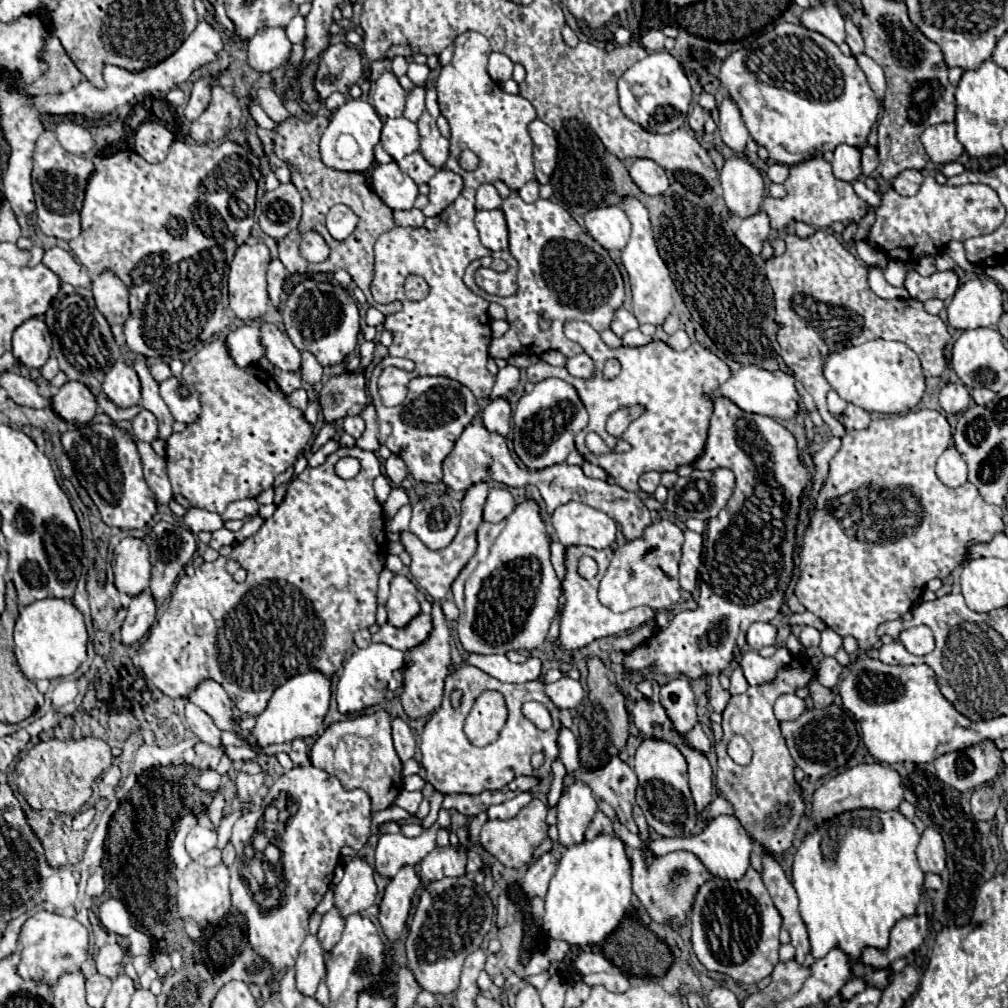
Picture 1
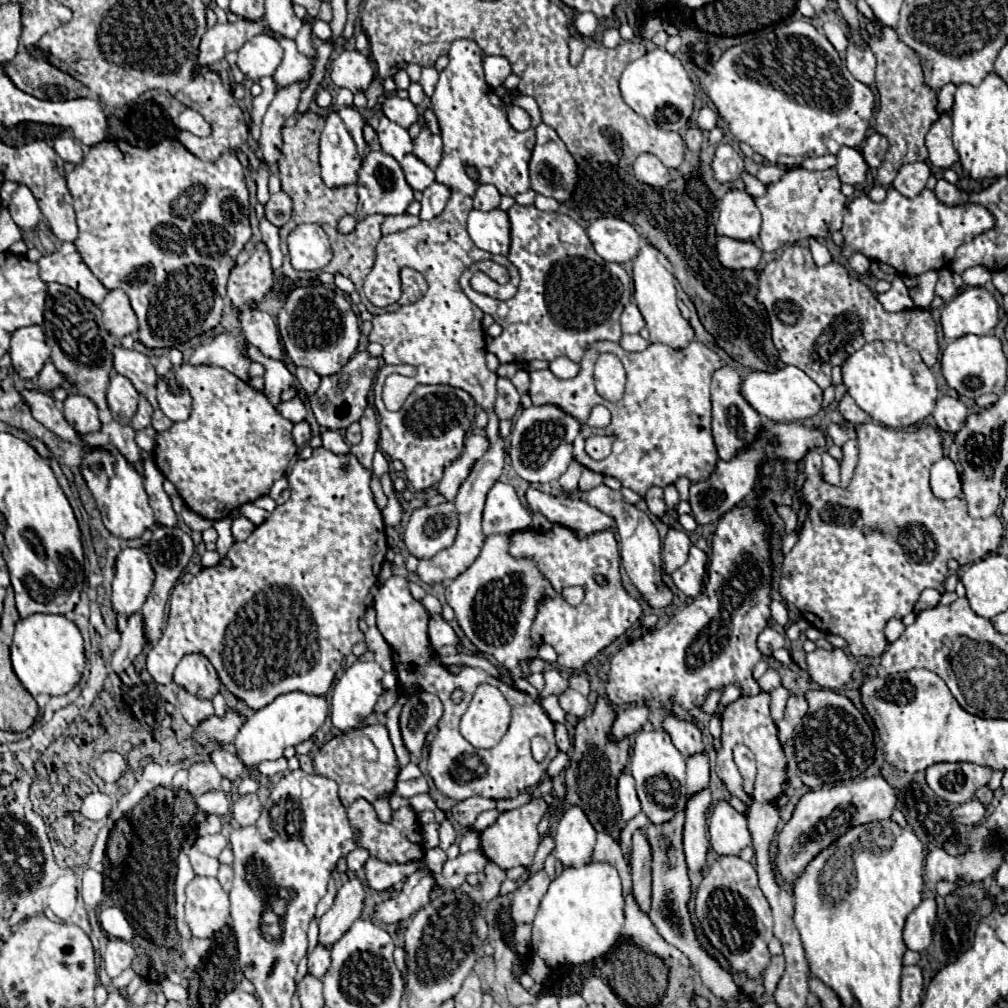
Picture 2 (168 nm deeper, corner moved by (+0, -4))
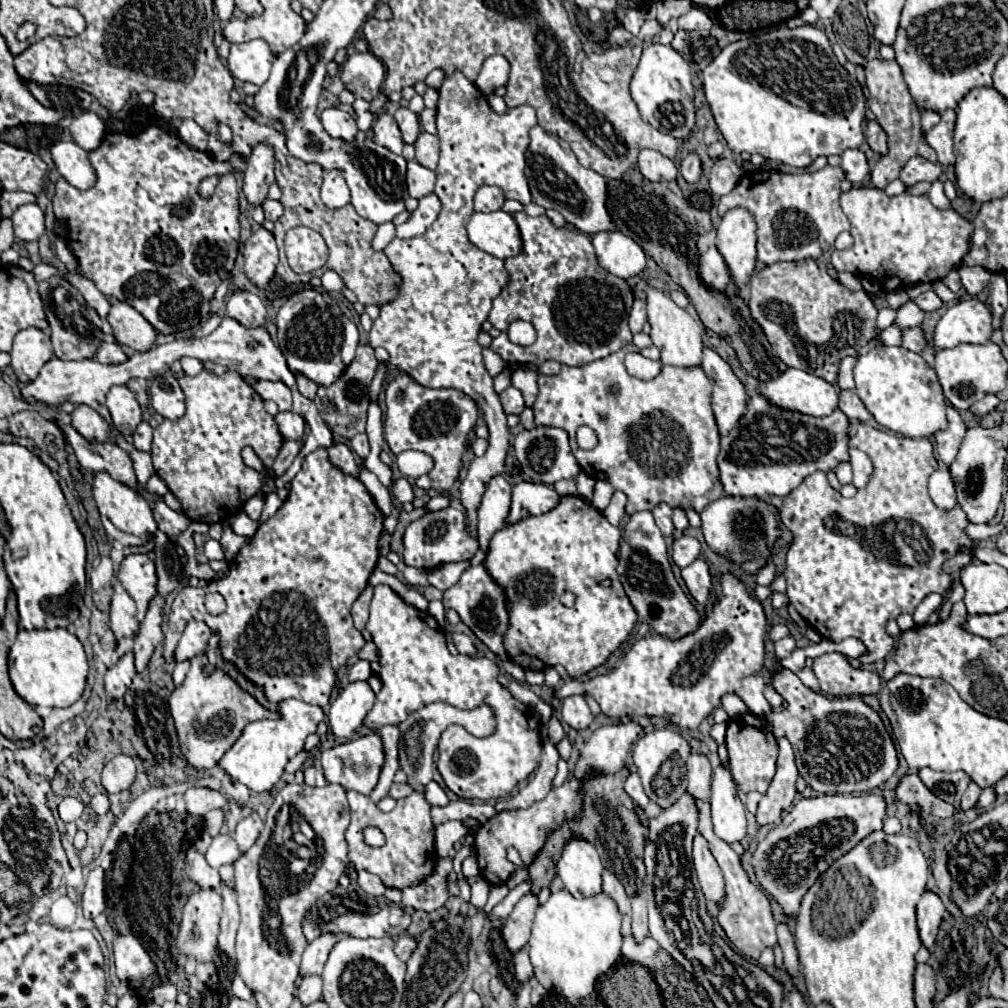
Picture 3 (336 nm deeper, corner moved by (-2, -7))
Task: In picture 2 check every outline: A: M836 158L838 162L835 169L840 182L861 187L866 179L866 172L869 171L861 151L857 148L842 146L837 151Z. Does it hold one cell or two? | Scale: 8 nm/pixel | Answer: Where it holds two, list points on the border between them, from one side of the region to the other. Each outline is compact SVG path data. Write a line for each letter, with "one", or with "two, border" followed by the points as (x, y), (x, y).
A: one

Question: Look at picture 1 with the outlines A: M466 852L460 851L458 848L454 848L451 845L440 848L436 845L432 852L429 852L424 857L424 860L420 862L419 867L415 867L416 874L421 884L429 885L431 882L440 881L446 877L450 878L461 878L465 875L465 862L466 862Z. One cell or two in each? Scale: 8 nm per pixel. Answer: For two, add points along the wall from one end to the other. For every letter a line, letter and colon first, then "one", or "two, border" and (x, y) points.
A: one

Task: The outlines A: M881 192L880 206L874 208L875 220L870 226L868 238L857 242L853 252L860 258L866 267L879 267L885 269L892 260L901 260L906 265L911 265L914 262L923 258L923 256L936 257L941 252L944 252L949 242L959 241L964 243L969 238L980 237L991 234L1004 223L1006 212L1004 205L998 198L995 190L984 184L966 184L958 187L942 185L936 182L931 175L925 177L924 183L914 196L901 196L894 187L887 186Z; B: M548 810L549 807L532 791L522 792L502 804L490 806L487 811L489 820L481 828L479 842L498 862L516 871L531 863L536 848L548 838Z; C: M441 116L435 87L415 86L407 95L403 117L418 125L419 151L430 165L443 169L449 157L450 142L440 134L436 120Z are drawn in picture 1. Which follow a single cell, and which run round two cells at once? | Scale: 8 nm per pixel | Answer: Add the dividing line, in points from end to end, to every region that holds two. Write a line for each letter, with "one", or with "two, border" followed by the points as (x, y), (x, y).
A: two, border (864, 241), (879, 249), (889, 259)
B: two, border (534, 796), (512, 817), (508, 819), (489, 819)
C: two, border (425, 89), (424, 109), (417, 122)

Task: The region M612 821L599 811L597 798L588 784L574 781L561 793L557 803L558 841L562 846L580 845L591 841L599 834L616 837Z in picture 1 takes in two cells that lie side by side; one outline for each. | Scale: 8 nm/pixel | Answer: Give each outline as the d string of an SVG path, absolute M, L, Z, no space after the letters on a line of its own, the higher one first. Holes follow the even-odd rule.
M574 781L561 793L557 803L557 843L569 848L584 842L585 832L597 812L597 798L592 794L590 786Z
M597 812L589 824L588 831L585 832L585 841L594 840L599 834L608 834L609 836L616 837L612 823L604 812Z

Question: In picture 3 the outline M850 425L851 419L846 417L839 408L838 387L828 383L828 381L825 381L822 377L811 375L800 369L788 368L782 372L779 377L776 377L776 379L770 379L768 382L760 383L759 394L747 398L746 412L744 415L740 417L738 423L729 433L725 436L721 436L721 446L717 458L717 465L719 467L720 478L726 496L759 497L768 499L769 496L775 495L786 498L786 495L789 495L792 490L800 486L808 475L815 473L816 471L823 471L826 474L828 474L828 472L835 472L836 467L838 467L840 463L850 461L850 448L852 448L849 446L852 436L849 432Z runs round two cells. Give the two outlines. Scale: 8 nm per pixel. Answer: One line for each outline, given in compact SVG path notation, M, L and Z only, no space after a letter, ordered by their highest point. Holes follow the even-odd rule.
M788 368L776 379L760 383L759 394L766 397L770 404L777 405L779 408L805 413L812 417L827 417L839 408L839 392L836 385L828 383L822 377L796 368Z
M762 394L747 398L746 412L738 423L725 436L721 436L721 446L717 458L720 478L726 496L759 497L769 496L786 498L790 492L804 482L808 475L816 471L835 472L840 463L850 461L849 442L852 434L849 429L851 419L840 408L827 417L812 417L805 413L782 409L770 404Z

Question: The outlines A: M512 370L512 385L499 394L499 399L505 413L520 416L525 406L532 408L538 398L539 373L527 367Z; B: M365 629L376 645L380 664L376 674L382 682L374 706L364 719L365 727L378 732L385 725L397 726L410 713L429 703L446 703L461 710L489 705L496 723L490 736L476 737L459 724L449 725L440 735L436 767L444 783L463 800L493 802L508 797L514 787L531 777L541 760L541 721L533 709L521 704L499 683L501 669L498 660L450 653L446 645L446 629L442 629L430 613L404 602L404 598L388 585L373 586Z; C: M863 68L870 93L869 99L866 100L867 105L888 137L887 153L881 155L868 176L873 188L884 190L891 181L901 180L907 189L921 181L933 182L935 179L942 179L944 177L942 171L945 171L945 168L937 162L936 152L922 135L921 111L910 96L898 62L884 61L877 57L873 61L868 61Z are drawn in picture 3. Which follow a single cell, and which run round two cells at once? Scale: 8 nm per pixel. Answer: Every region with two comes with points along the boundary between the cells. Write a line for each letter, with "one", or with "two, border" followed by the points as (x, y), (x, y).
A: two, border (511, 386), (513, 385), (522, 395), (525, 405)
B: one
C: two, border (936, 162), (932, 162), (920, 155), (912, 156), (901, 167), (898, 173), (899, 179)

